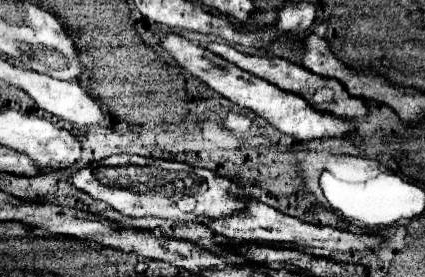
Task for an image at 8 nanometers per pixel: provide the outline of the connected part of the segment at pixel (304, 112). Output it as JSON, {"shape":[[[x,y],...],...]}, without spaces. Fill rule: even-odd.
{"shape":[[[167,34],[167,36],[159,38],[159,46],[167,54],[171,54],[173,60],[181,68],[185,68],[193,78],[207,84],[215,92],[221,92],[221,96],[225,96],[233,104],[239,104],[241,108],[247,108],[247,110],[255,112],[257,116],[265,118],[275,128],[279,128],[283,134],[289,134],[299,142],[315,140],[315,138],[345,136],[349,130],[355,128],[353,120],[339,120],[339,118],[333,118],[331,114],[317,112],[313,106],[307,104],[307,100],[303,100],[303,98],[299,98],[295,94],[283,92],[283,90],[275,88],[273,84],[263,82],[257,76],[251,76],[251,74],[243,72],[241,68],[235,68],[233,64],[227,64],[227,60],[221,60],[221,56],[215,56],[213,52],[207,52],[203,46],[197,46],[197,44],[189,42],[189,40],[185,40],[185,38],[181,38],[179,34]]]}

